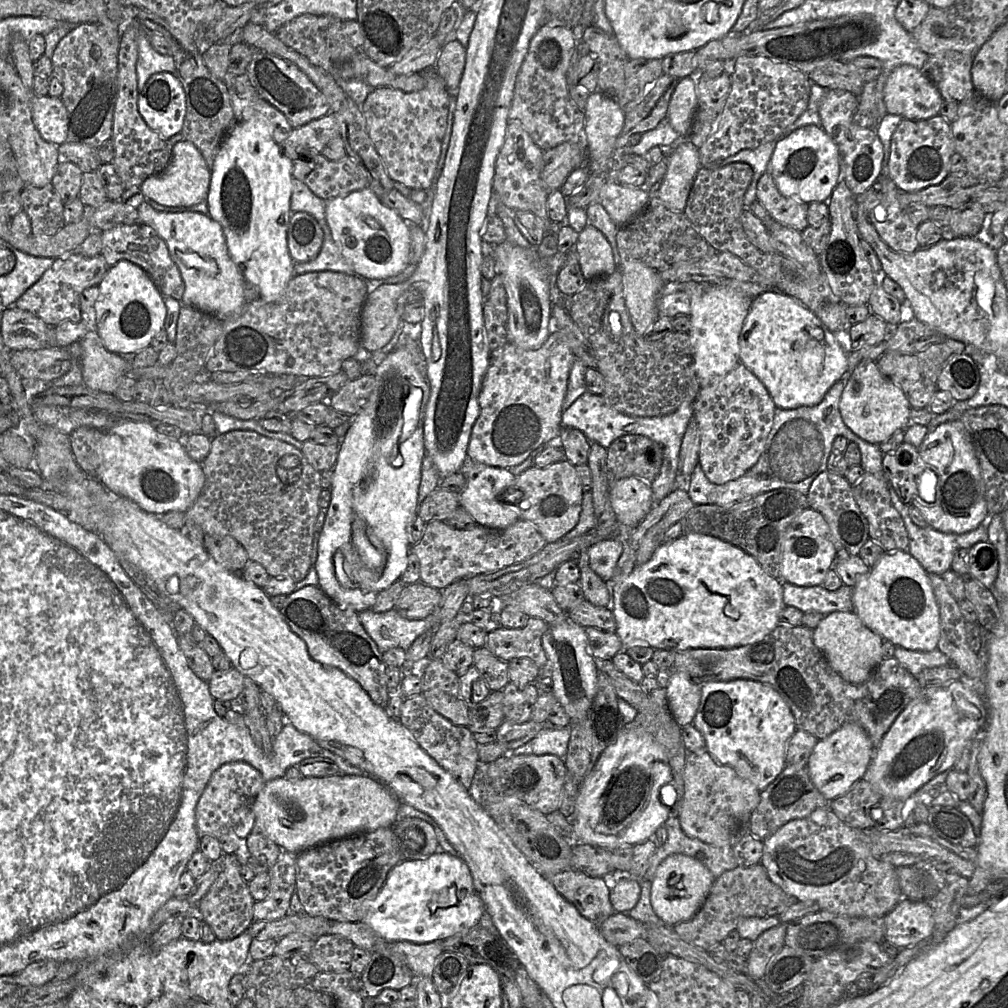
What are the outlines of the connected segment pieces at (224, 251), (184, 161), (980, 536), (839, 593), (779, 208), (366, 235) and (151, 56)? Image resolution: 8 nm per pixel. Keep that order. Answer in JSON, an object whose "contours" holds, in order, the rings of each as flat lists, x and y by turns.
{"contours":[[[144,201,138,207,139,222,154,229,165,241,172,260,185,284,182,306,195,307,225,319,246,303,243,294,245,279,232,261,221,225,209,215,199,212,163,212]],[[182,140,173,145,171,160,165,169,148,177,139,187,146,199,163,206,186,207,200,203,207,198,211,170,200,151,190,142]],[[891,487,890,497,893,506,899,512,901,518,903,519,905,528,908,533,909,545,907,550,921,564,921,566,926,570,928,574,937,574,940,576,943,575,947,570,950,569,954,553,957,549,970,549,978,542,988,541,987,526,983,524,970,532,962,534,943,533,934,530,929,526,926,528,918,527,912,522,909,516,908,506,898,498]],[[783,583,783,602,802,612,818,612,827,615,832,612,852,612,852,588,842,585,836,591,829,591,822,585,797,586]],[[769,172,760,177,756,194,757,201,776,221,797,231,808,226,808,204,781,194]],[[369,188,329,199,325,204,325,216,341,255,362,278,384,280,399,274,408,266,409,224,394,210,382,204]],[[139,28,138,59,136,63,137,87,139,92,143,89,147,80,160,72,177,72,174,59,171,55,159,54,149,41,151,31]]]}

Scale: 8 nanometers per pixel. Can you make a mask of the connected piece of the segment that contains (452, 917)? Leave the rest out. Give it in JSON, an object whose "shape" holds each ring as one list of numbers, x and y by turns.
{"shape":[[439,850,423,860,403,860,393,867,362,921,385,940,422,944,476,927,485,911,466,863]]}

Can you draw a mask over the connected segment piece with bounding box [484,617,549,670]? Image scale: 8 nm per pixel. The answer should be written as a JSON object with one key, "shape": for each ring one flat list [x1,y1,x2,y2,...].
{"shape":[[530,617,522,628,498,628,487,634,484,647,504,661,527,657,541,670,547,664,542,638,549,625,537,617]]}

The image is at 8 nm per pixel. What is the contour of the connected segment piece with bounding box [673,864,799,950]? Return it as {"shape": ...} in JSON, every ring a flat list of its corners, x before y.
{"shape":[[761,864,737,866,715,879,708,897,698,912,692,919,676,924,673,930,683,941,708,950,716,944,722,944,728,934,737,929,741,920,749,917,778,917,797,902,799,901,796,898,787,895,769,879]]}

